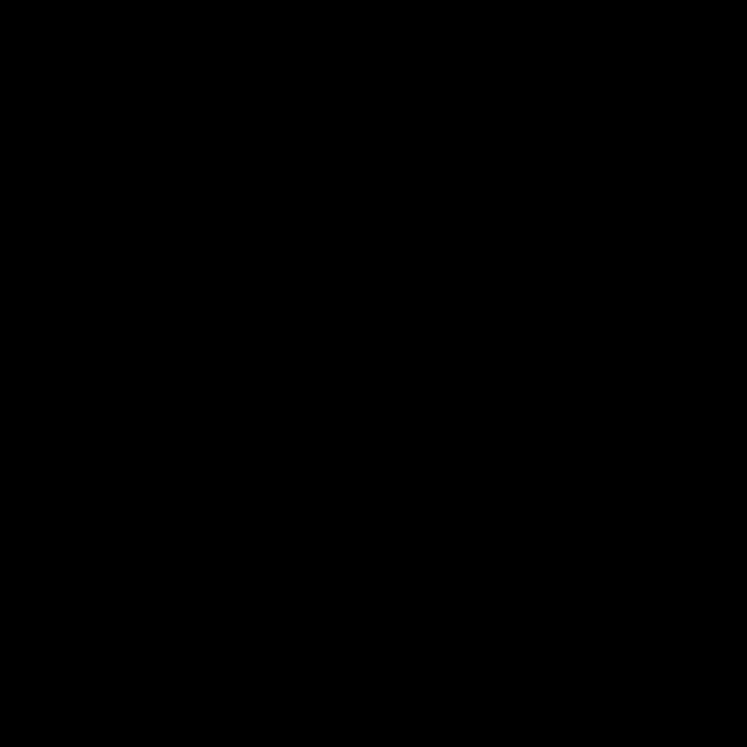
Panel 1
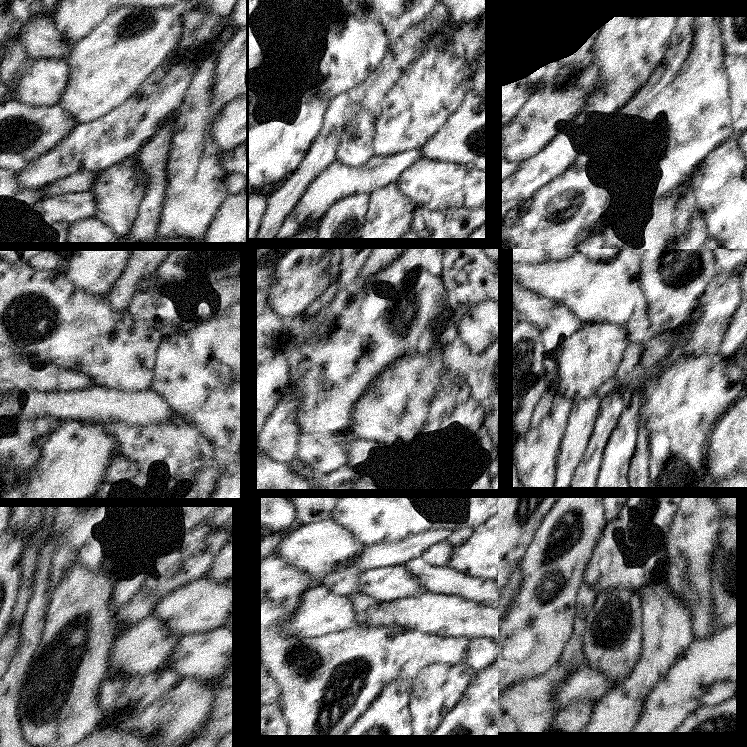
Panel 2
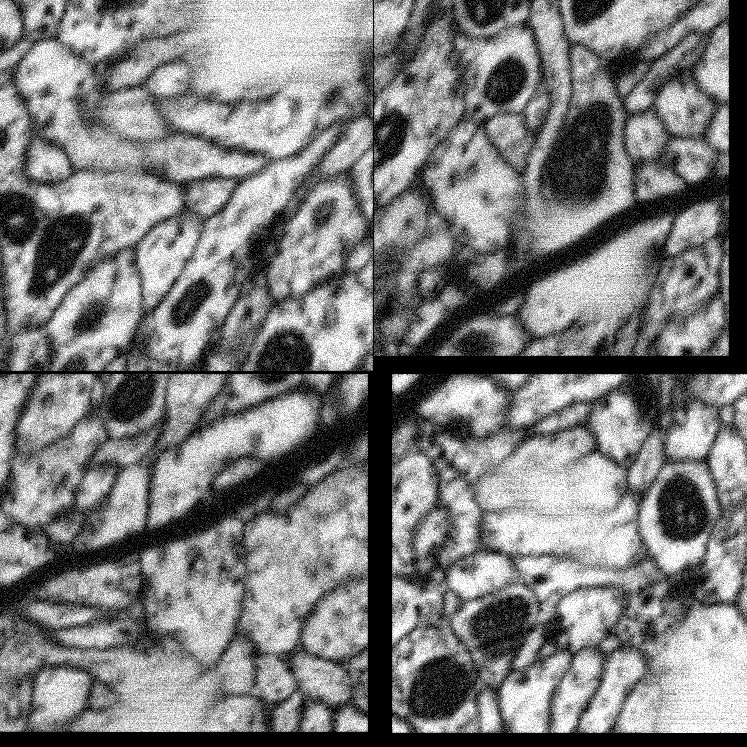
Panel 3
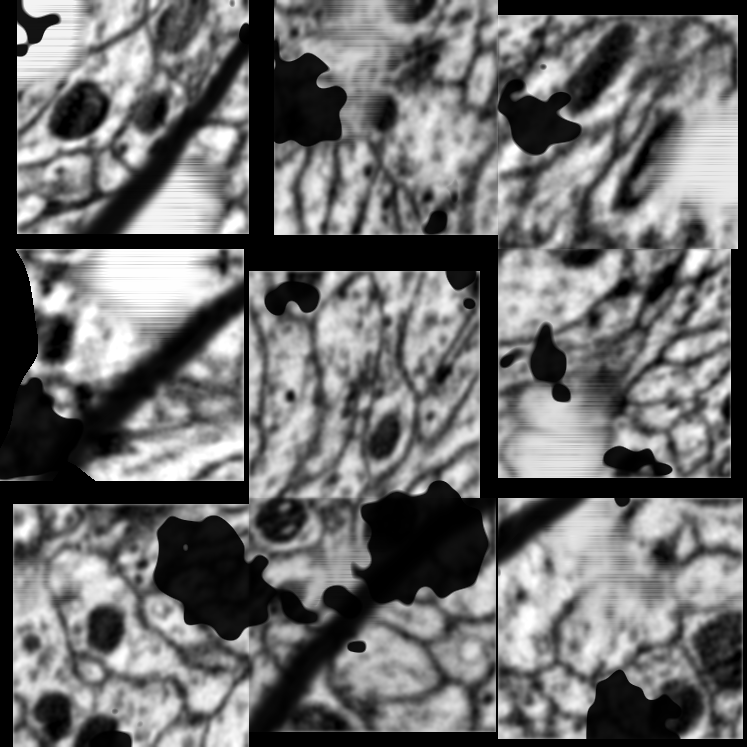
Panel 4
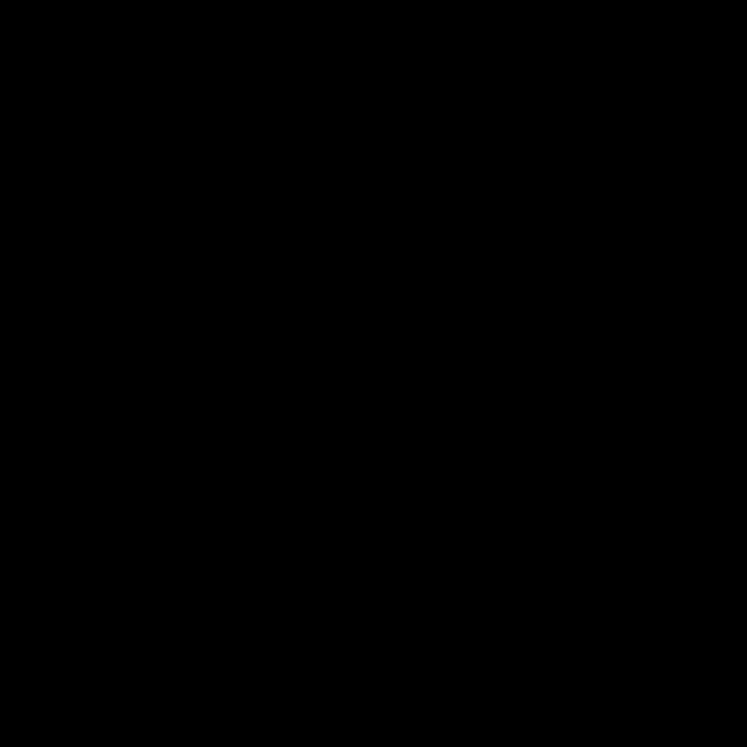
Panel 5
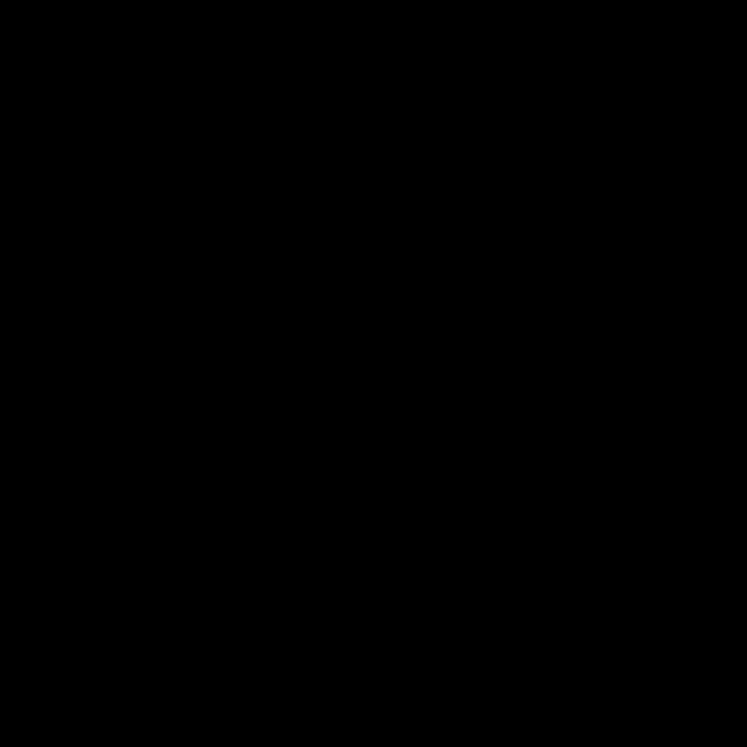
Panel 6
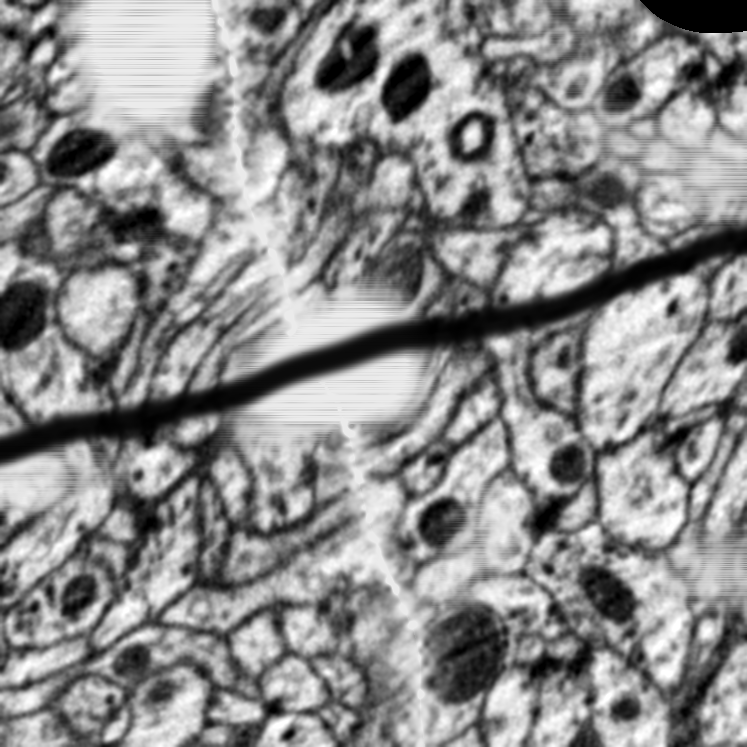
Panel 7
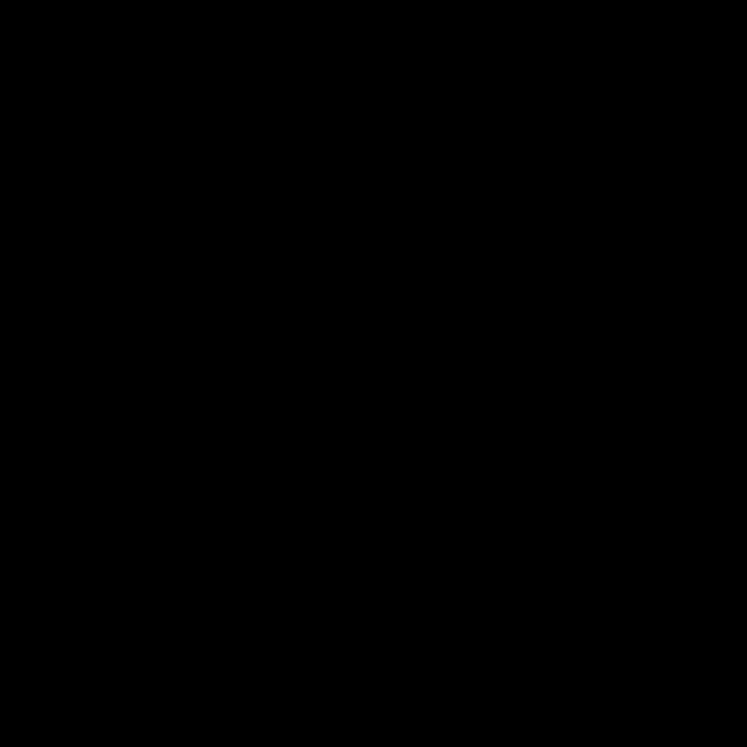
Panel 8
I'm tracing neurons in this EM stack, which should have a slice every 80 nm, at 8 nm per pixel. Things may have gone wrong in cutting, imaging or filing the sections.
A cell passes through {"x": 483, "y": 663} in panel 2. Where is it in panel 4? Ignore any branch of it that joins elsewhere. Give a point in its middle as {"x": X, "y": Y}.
{"x": 102, "y": 611}

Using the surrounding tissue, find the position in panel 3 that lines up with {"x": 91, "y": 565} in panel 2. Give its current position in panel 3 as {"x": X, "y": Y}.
{"x": 603, "y": 53}

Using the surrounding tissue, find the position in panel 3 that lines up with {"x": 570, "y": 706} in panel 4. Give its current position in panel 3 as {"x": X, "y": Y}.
{"x": 304, "y": 684}

